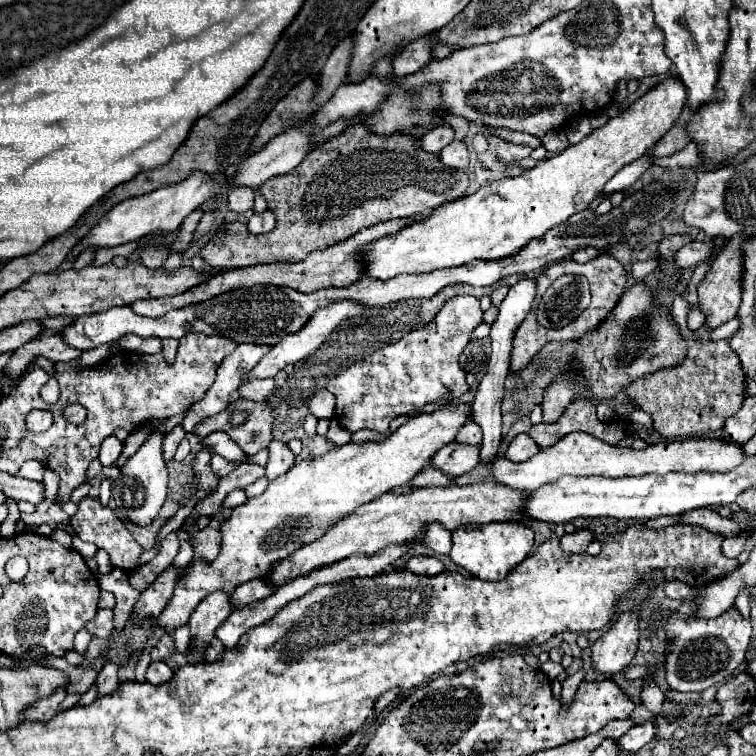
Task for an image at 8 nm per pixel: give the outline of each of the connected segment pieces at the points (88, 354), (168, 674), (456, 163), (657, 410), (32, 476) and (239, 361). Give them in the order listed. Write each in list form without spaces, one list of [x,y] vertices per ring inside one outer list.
[[[99,345],[99,347],[91,349],[91,351],[83,351],[81,357],[77,359],[79,369],[83,369],[83,367],[91,367],[91,365],[99,365],[99,361],[103,361],[103,359],[107,357],[107,351],[109,351],[107,345]]]
[[[155,661],[147,669],[147,681],[153,685],[161,685],[165,681],[171,681],[171,677],[173,677],[173,671],[163,661]]]
[[[453,141],[449,143],[441,153],[439,159],[447,165],[447,167],[455,167],[455,169],[465,169],[469,165],[469,151],[467,145],[463,141]]]
[[[679,293],[673,301],[673,319],[679,323],[687,341],[687,357],[681,365],[663,369],[653,375],[645,375],[627,387],[627,395],[637,409],[643,409],[653,417],[653,429],[663,439],[691,439],[703,437],[709,431],[723,427],[725,419],[735,415],[745,401],[745,373],[739,363],[739,355],[731,351],[727,341],[697,341],[695,331],[687,326],[691,303]]]
[[[29,460],[21,466],[17,475],[29,480],[43,482],[45,470],[46,467],[41,462],[37,460]]]
[[[251,343],[237,345],[237,349],[229,357],[225,357],[223,363],[219,365],[215,383],[207,389],[205,397],[201,401],[193,403],[191,409],[187,411],[187,415],[181,423],[183,429],[187,433],[193,433],[195,427],[199,423],[203,423],[203,419],[209,419],[209,417],[225,411],[229,407],[229,403],[233,401],[231,397],[235,395],[235,391],[239,389],[243,379],[247,377],[247,373],[259,363],[259,359],[269,349],[271,347],[267,347],[267,345],[251,345]]]

